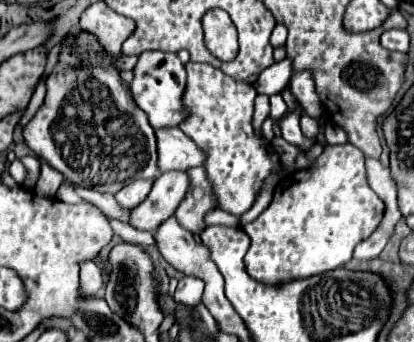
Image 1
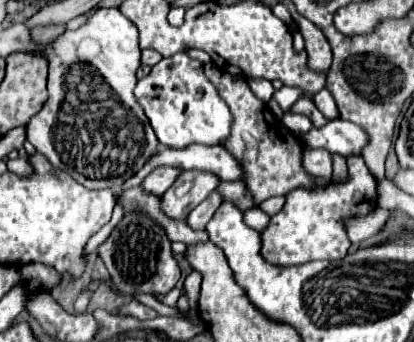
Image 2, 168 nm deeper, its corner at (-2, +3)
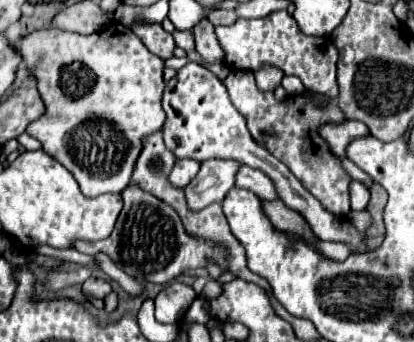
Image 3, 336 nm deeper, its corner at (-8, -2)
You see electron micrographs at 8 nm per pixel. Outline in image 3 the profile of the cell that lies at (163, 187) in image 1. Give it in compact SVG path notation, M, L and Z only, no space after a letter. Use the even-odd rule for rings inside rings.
M208 160L200 166L196 178L184 188L188 208L200 210L212 202L222 202L228 190L234 186L236 172L240 170L240 162L236 160Z

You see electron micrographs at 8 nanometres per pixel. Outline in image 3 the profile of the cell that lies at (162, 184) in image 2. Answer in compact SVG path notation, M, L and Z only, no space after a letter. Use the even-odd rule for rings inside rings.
M190 158L178 160L178 162L174 164L172 172L170 172L170 182L172 182L174 186L184 188L184 186L190 184L190 180L196 176L198 170L200 170L200 164L198 164L196 160L190 160Z

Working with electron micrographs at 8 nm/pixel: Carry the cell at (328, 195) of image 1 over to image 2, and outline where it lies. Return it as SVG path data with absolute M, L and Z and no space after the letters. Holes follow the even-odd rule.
M360 155L346 157L346 181L330 181L318 189L298 187L286 195L284 207L270 217L262 235L262 257L272 265L300 265L316 259L342 259L350 249L346 221L350 217L368 215L378 205L376 179Z

